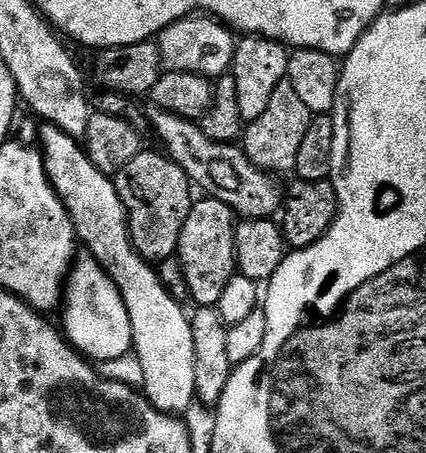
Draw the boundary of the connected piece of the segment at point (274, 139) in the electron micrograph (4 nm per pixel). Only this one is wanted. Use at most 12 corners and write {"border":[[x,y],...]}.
{"border":[[282,82],[245,127],[250,163],[289,175],[312,113]]}

